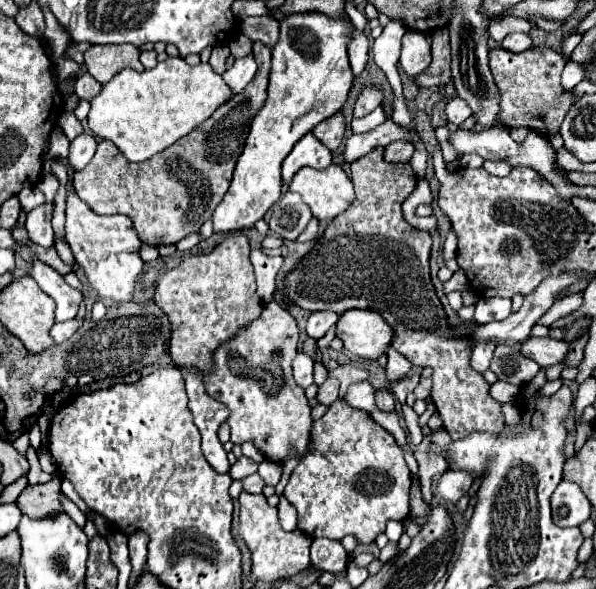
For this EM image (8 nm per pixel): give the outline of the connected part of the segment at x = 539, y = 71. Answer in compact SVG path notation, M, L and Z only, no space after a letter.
M545 45L531 47L523 53L507 53L505 49L489 51L489 67L495 77L501 103L497 113L497 125L505 129L527 127L543 135L545 139L559 133L559 127L567 115L567 111L575 105L577 97L573 91L561 87L561 73L567 65L567 59Z

